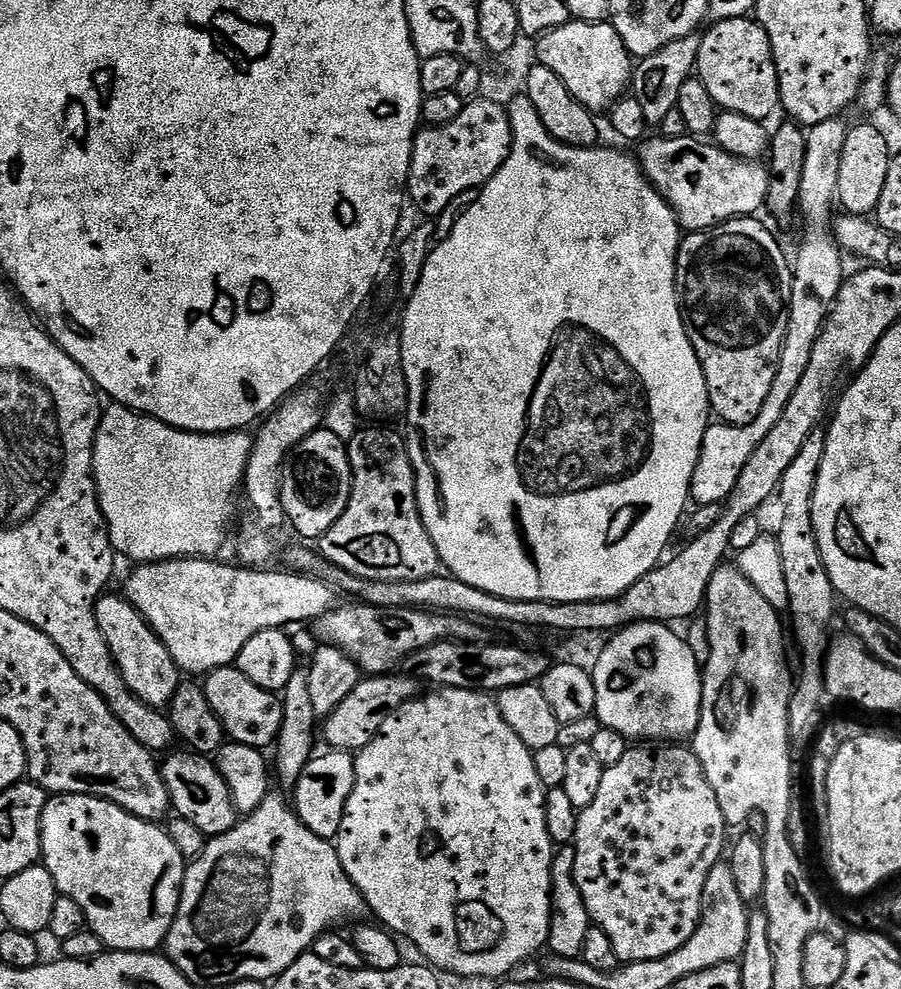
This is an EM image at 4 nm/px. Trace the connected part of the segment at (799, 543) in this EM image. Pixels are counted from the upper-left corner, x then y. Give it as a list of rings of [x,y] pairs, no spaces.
[[[817,430],[812,433],[812,436],[806,442],[806,446],[802,446],[802,450],[798,450],[798,458],[794,458],[794,462],[790,462],[790,470],[786,470],[786,474],[782,474],[782,482],[778,489],[778,501],[780,500],[780,533],[775,533],[774,539],[780,557],[782,558],[782,574],[786,574],[786,590],[788,591],[788,606],[787,611],[792,612],[792,624],[790,620],[790,628],[796,631],[796,644],[800,647],[800,668],[798,664],[798,675],[794,680],[794,687],[792,690],[792,701],[790,702],[790,714],[788,715],[788,734],[793,745],[799,744],[811,745],[814,740],[814,733],[817,731],[818,724],[815,724],[816,711],[820,708],[820,703],[826,700],[826,693],[824,691],[824,661],[826,659],[826,649],[830,643],[830,635],[828,636],[828,627],[832,624],[832,615],[836,612],[836,600],[838,601],[838,593],[834,585],[830,582],[830,574],[826,574],[826,566],[822,562],[822,554],[818,550],[818,538],[814,534],[814,514],[812,513],[812,499],[814,498],[814,490],[818,482],[818,470],[822,466],[822,454],[824,453],[824,437],[823,431]]]

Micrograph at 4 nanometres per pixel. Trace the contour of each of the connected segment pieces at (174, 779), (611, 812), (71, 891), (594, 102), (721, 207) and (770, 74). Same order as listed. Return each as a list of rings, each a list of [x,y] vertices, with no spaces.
[[[191,750],[183,751],[168,754],[173,756],[165,755],[164,764],[162,760],[164,785],[168,791],[171,807],[176,816],[186,818],[186,822],[194,822],[194,826],[198,826],[198,830],[202,830],[205,836],[209,838],[221,836],[238,822],[238,813],[230,790],[219,768],[207,755]]]
[[[688,746],[629,747],[618,766],[604,769],[598,795],[579,813],[574,878],[593,925],[610,938],[621,962],[674,954],[700,925],[702,886],[726,852],[722,810],[695,752]]]
[[[56,794],[49,798],[42,810],[40,855],[43,867],[54,878],[57,893],[74,898],[74,902],[82,906],[85,925],[102,938],[105,949],[155,953],[165,947],[180,905],[186,861],[159,823],[138,818],[125,808],[96,796]]]
[[[573,18],[539,37],[537,44],[540,44],[536,48],[535,57],[538,63],[554,70],[554,74],[558,74],[558,78],[566,82],[566,90],[570,90],[570,94],[574,94],[574,98],[578,98],[578,102],[582,102],[582,106],[586,106],[594,114],[607,113],[612,105],[629,91],[634,71],[634,57],[611,23],[591,24],[583,18]]]
[[[656,134],[653,140],[645,139],[639,145],[638,159],[644,177],[659,190],[668,205],[676,211],[676,219],[681,229],[688,232],[705,232],[727,220],[752,218],[761,211],[767,202],[768,169],[759,159],[736,156],[733,152],[722,150],[719,144],[697,138],[691,134],[686,136],[665,136]]]
[[[739,16],[733,20],[718,20],[711,25],[713,28],[709,30],[708,33],[703,33],[700,36],[700,49],[696,55],[696,72],[698,73],[698,78],[702,82],[706,82],[706,90],[710,90],[710,98],[714,98],[717,109],[733,112],[734,114],[746,114],[746,118],[754,118],[761,122],[767,121],[767,116],[772,116],[781,107],[780,102],[780,83],[778,82],[778,74],[776,73],[776,63],[772,57],[772,47],[770,46],[770,38],[766,34],[766,30],[761,24],[757,24],[755,19],[745,18]]]

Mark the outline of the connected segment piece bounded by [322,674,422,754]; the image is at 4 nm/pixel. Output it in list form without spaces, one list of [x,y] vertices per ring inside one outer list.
[[[385,674],[368,676],[361,679],[354,690],[350,690],[346,702],[334,710],[322,724],[322,740],[328,743],[329,749],[337,752],[359,753],[360,749],[369,744],[380,732],[382,722],[394,710],[398,710],[408,700],[417,699],[421,681],[411,674]]]

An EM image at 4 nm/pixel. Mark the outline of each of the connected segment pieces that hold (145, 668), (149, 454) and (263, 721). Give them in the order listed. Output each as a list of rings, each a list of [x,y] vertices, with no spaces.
[[[101,595],[96,601],[96,621],[116,659],[116,666],[124,676],[128,689],[143,704],[163,709],[171,704],[174,694],[180,689],[182,673],[170,650],[166,650],[158,633],[148,625],[148,619],[128,600],[127,595],[108,595]]]
[[[112,406],[100,417],[100,429],[96,432],[96,446],[92,450],[92,475],[96,478],[96,496],[100,500],[100,509],[108,524],[108,536],[112,546],[121,557],[129,556],[132,562],[151,562],[153,560],[175,560],[177,558],[212,558],[224,544],[228,536],[228,523],[232,520],[232,511],[236,508],[236,492],[241,491],[244,482],[244,471],[252,453],[251,435],[244,430],[222,432],[219,434],[201,434],[183,432],[181,428],[171,428],[153,416],[133,412],[131,408]]]
[[[235,666],[216,668],[207,673],[205,680],[208,681],[203,681],[202,687],[206,698],[210,706],[214,706],[214,714],[218,714],[225,733],[235,743],[261,750],[267,749],[267,744],[268,747],[275,745],[282,726],[282,699],[277,693],[254,686],[254,682],[250,682],[250,678]]]

